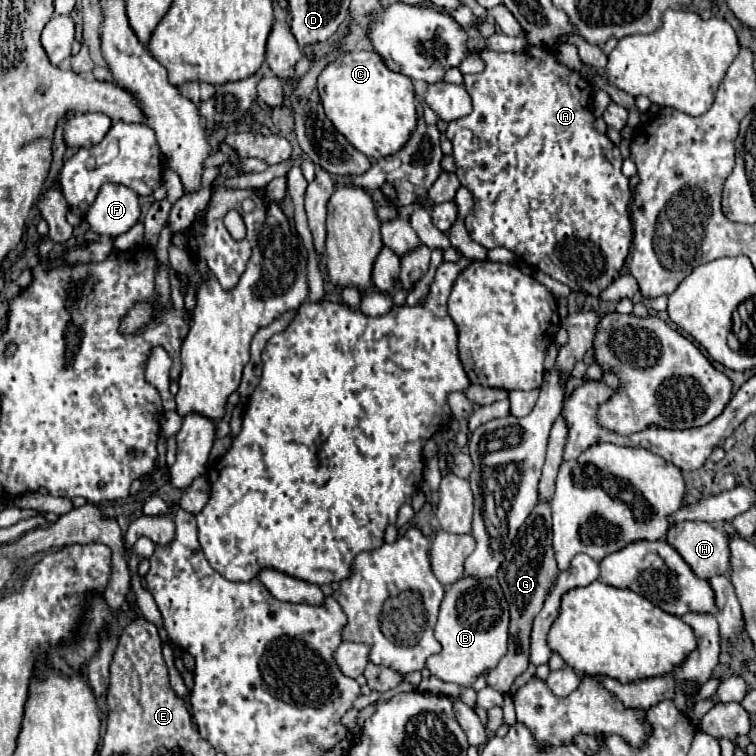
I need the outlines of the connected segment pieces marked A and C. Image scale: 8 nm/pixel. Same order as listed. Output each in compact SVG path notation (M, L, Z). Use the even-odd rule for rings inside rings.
M528 46L520 54L506 54L506 52L492 52L492 50L482 50L480 56L486 62L484 72L480 74L466 74L464 76L464 88L472 96L472 112L466 118L450 122L446 136L454 146L454 160L456 160L456 176L460 178L462 186L470 190L474 196L474 206L470 214L464 218L464 226L468 234L472 236L474 242L482 244L484 248L498 248L504 246L512 250L516 256L532 264L534 268L542 270L544 274L552 276L554 280L566 284L572 292L586 292L588 296L600 296L602 290L606 290L614 278L620 274L624 260L630 252L630 242L632 242L632 222L630 222L630 212L628 204L632 200L630 184L628 178L622 174L622 154L616 144L606 134L600 134L594 128L594 114L590 112L590 96L592 96L592 86L574 70L562 66L556 62L552 50L548 48L534 48Z
M344 52L318 76L318 94L326 116L338 132L368 158L384 158L398 152L416 128L416 102L412 80L386 68L376 52Z

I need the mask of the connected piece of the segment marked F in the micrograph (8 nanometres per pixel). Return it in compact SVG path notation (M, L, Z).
M104 184L86 212L90 228L108 238L128 232L140 218L138 194L120 184Z

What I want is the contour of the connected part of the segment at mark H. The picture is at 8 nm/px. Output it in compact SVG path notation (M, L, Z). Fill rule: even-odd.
M686 520L670 526L666 542L684 558L684 562L692 568L692 572L698 578L710 580L710 576L718 576L718 572L722 572L722 576L730 574L730 544L728 544L728 534L724 530L718 530L708 522Z

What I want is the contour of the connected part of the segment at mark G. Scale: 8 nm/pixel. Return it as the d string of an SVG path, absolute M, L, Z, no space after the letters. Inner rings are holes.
M540 502L534 508L534 512L526 518L526 522L520 526L518 536L514 538L498 570L498 582L510 606L510 640L508 640L506 656L500 660L500 664L494 670L488 672L488 684L496 688L500 694L508 694L514 680L520 674L524 674L530 664L530 628L534 616L542 610L548 590L554 586L558 574L560 570L554 560L552 536L550 536L550 506L546 502Z

